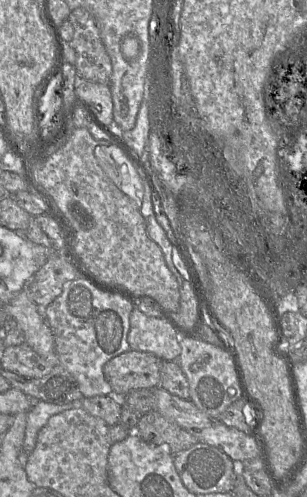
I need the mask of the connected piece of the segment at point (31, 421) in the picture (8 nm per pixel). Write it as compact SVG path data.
M35 401L27 412L25 437L22 446L23 454L30 454L34 449L38 432L45 426L51 416L76 406L79 406L79 402L53 404L44 401Z

